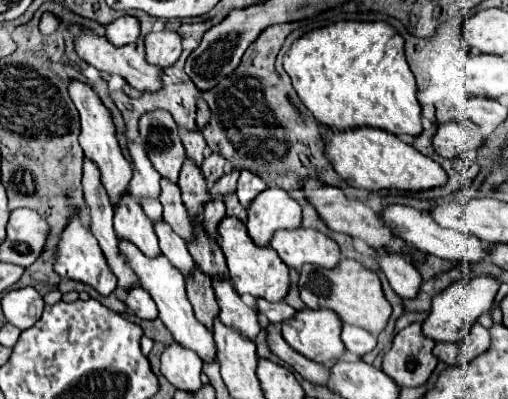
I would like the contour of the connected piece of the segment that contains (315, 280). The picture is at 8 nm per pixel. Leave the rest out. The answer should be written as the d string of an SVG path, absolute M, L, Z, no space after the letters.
M340 259L340 263L332 269L316 267L310 263L302 265L300 279L298 279L298 291L300 291L300 299L310 309L320 309L320 307L332 309L340 317L342 323L362 327L370 331L372 335L378 335L384 329L390 317L390 311L392 311L392 307L388 305L382 293L378 275L372 269L358 263L356 259Z

